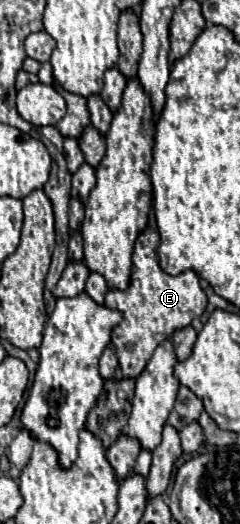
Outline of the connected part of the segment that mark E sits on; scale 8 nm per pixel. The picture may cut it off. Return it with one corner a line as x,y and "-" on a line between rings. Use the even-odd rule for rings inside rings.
148,226
138,234
132,252
132,274
128,288
108,290
104,300
108,308
120,310
124,314
124,320
112,330
112,342
116,344
116,356
124,378
138,378
138,374
146,368
148,360
152,358
156,346
162,340
168,340
174,330
192,324
194,318
200,318
208,304
196,272
186,270
178,276
170,276
160,268
156,256
158,244
160,236
156,228

